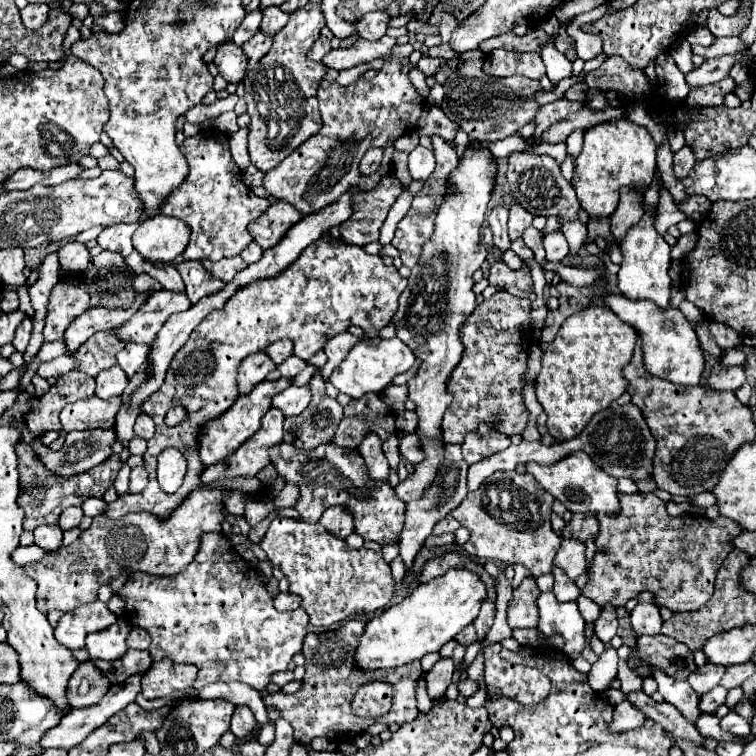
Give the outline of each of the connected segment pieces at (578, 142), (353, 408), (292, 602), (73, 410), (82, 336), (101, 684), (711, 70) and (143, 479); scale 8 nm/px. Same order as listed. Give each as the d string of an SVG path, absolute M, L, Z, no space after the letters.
M574 130L568 140L566 140L566 146L568 146L568 154L572 154L574 158L580 154L580 148L582 148L582 140L584 140L584 130Z
M380 394L364 396L364 400L352 400L344 408L344 418L338 424L332 444L346 450L356 450L370 432L378 434L384 442L390 434L396 434L394 420L394 410L388 408Z
M280 592L276 598L274 598L274 608L276 610L296 610L300 608L300 596L296 594L290 594L290 592Z
M90 396L68 404L60 412L60 422L66 432L72 430L92 430L92 428L114 428L116 412L120 410L120 398L100 400L98 396Z
M140 294L140 300L136 300L136 304L128 310L106 310L106 308L90 308L88 312L84 312L84 316L78 316L64 332L64 344L66 344L66 352L72 354L80 348L80 344L84 344L92 334L102 332L102 330L110 330L110 328L118 328L118 324L124 324L126 320L132 318L132 314L136 312L136 308L148 298L150 294Z
M90 660L82 662L68 682L68 704L72 704L72 708L94 706L102 700L108 688L110 682L102 676L102 672Z
M742 52L740 54L734 54L734 56L720 56L720 58L712 58L712 60L706 60L702 66L694 68L692 72L688 72L686 80L688 80L688 86L692 88L702 88L702 86L708 86L708 84L716 84L720 80L724 80L730 72L730 68L742 58Z
M136 466L132 468L132 474L130 474L130 492L136 494L136 492L142 492L148 484L148 472L144 466Z

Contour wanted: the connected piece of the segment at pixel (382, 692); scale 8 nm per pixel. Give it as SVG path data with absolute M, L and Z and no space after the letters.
M370 682L364 684L354 696L352 711L357 716L373 718L373 715L383 714L388 710L390 702L392 702L392 686L384 682Z

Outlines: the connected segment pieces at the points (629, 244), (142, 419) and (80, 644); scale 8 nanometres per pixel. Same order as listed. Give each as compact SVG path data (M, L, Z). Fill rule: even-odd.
M648 210L642 220L628 230L624 240L620 242L622 250L622 266L618 272L618 288L624 296L630 300L652 300L660 308L666 308L670 302L670 276L668 276L668 266L670 266L670 246L668 242L656 232L654 228L656 220L656 210Z
M142 412L142 414L136 418L134 430L136 430L136 436L140 436L140 438L144 438L144 440L150 440L150 438L154 436L154 422L152 422L152 418Z
M96 600L92 604L82 604L80 608L74 608L72 612L66 612L58 626L54 628L54 636L60 644L64 644L70 650L84 648L84 638L90 632L100 632L116 622L116 614L112 614L104 602Z

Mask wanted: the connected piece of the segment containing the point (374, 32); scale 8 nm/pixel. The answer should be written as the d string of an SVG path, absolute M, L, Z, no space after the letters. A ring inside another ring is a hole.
M370 12L356 22L358 36L362 36L366 40L380 40L386 34L388 22L390 22L388 12Z

